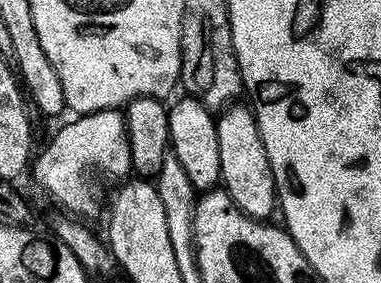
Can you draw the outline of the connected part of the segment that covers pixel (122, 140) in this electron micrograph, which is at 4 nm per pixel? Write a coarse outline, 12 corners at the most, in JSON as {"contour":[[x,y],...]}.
{"contour":[[123,111],[62,125],[30,176],[69,213],[96,212],[88,171],[132,172]]}

